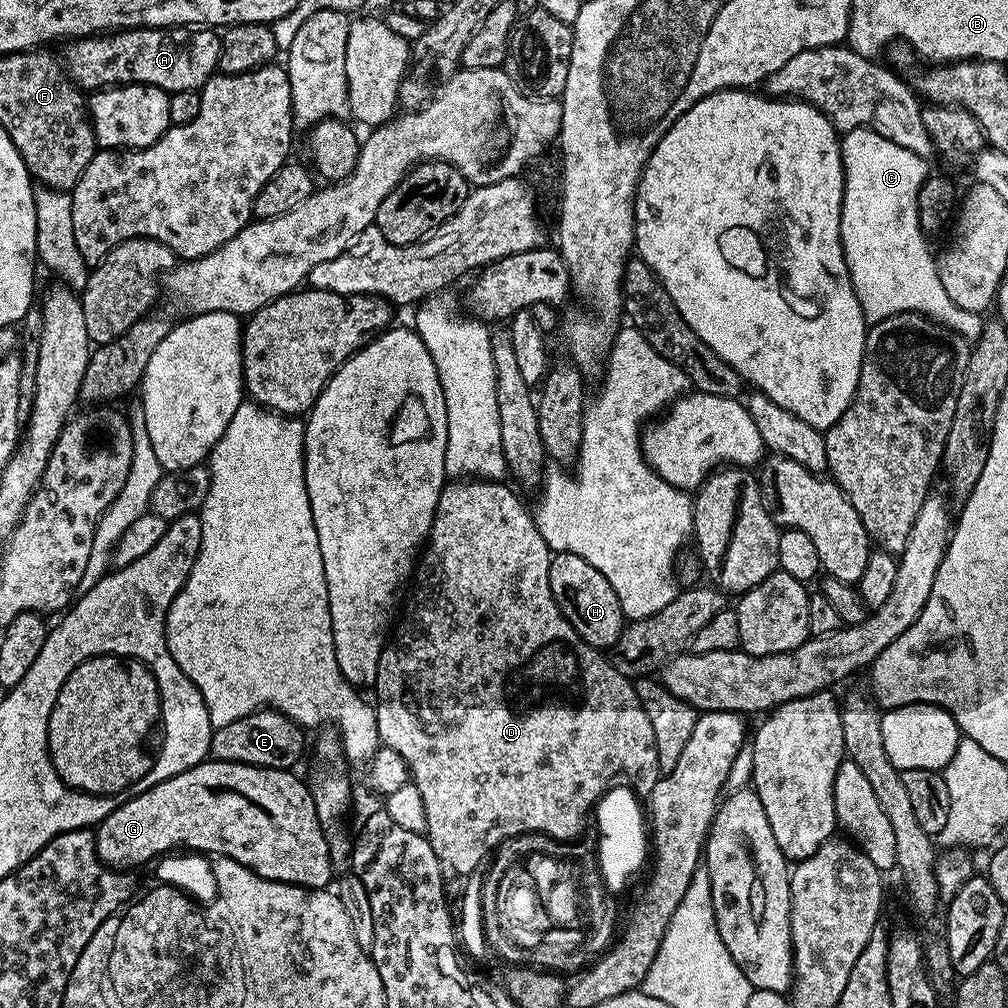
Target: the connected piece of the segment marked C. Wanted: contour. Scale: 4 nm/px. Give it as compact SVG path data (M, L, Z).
M855 128L843 133L840 153L844 167L840 241L846 266L850 270L850 282L854 286L858 306L862 306L865 321L869 325L874 325L894 314L916 312L928 320L933 320L941 328L958 333L965 341L979 341L984 335L985 317L978 312L962 310L954 304L942 286L937 257L934 254L932 257L931 250L924 245L926 234L920 229L918 222L918 194L930 175L929 161L914 154L914 150L906 150L906 146L898 146L898 142L890 142L890 138L878 134L873 128Z

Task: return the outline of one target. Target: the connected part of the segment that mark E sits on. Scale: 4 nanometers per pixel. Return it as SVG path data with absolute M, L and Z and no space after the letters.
M261 710L249 716L226 722L226 726L215 729L210 738L209 757L222 762L249 764L255 768L295 769L296 759L304 752L304 736L299 724L282 712Z

